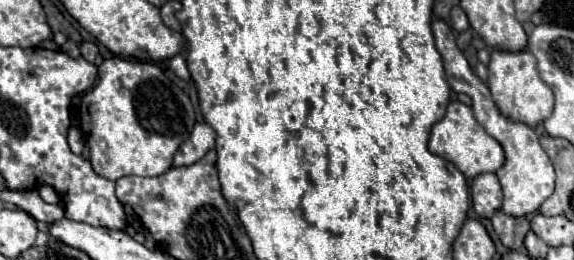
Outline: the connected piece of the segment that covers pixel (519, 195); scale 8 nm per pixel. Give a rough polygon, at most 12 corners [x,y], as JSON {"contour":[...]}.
{"contour":[[434,20],[436,48],[454,92],[476,120],[504,148],[496,172],[504,214],[538,212],[556,176],[536,132],[510,122]]}

